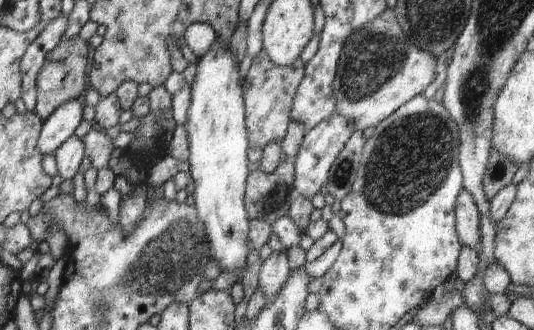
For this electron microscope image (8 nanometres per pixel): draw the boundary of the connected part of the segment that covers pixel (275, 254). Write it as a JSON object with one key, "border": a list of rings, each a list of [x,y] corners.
{"border":[[[274,250],[270,256],[263,261],[259,273],[259,285],[265,291],[265,297],[275,294],[280,286],[286,281],[291,272],[287,252]]]}

